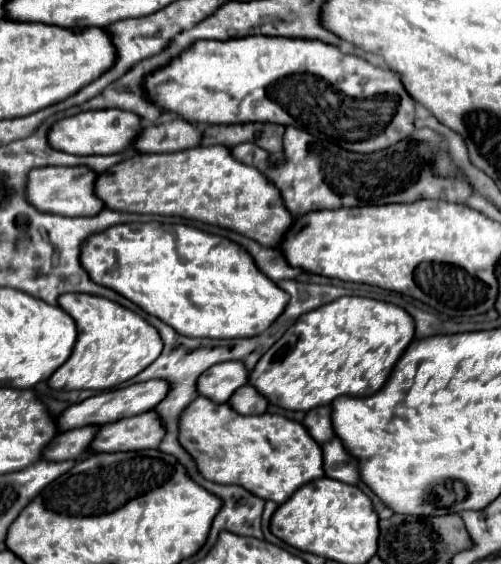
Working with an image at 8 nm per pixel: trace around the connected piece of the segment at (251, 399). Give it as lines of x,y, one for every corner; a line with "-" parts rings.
247,385
235,391
235,395
229,399
229,405
241,415
251,415
251,413
265,413
269,401
263,395
259,395
259,391
253,385

